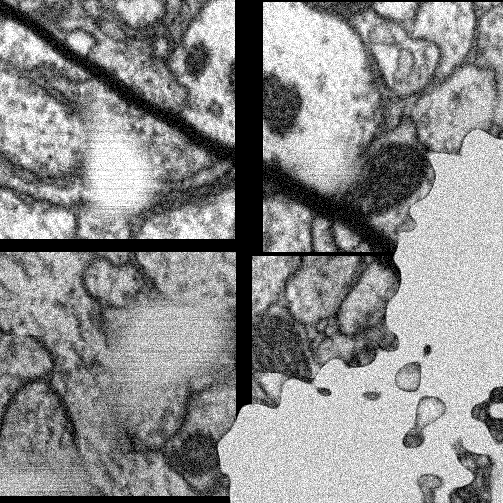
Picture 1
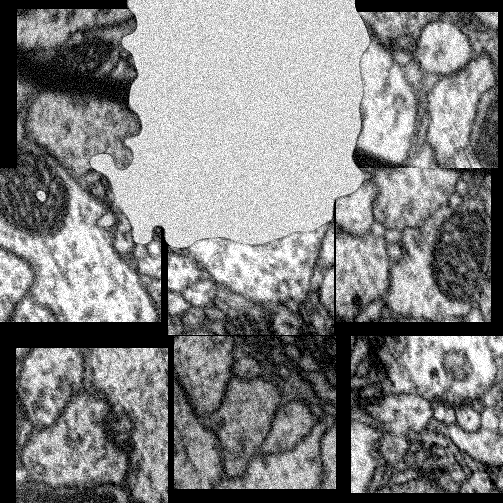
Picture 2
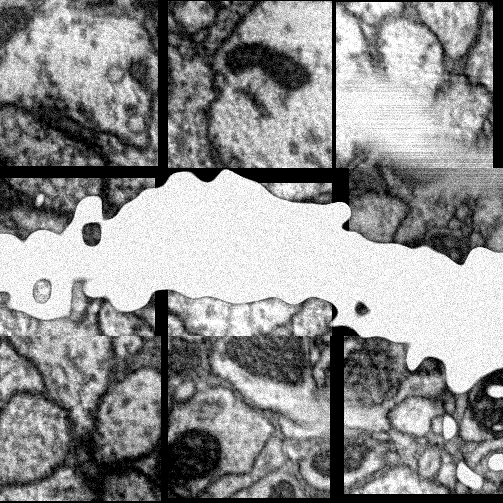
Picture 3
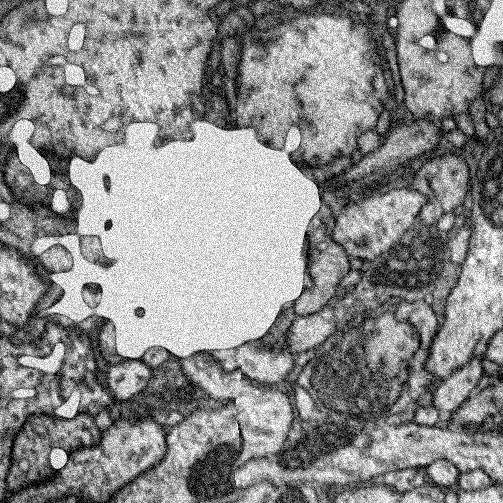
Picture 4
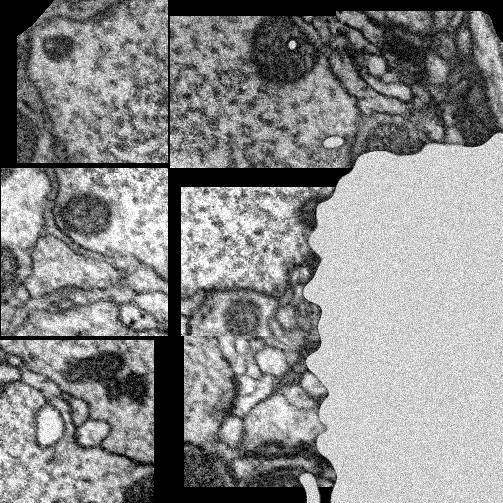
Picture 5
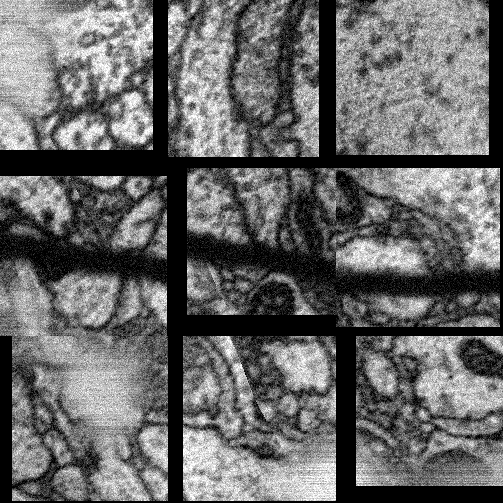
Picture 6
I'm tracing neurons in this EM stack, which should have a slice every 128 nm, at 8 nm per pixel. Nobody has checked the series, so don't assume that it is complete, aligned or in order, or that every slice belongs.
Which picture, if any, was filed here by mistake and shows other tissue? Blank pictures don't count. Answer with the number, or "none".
5

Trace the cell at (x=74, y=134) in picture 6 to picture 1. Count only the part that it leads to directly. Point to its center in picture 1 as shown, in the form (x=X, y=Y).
(x=114, y=319)

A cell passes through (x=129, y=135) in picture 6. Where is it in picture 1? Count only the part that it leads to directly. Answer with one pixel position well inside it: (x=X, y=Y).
(x=114, y=286)

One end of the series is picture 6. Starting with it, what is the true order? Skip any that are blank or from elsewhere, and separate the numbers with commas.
6, 4, 3, 1, 2

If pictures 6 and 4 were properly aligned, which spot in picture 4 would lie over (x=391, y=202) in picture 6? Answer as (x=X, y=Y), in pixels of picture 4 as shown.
(x=213, y=103)

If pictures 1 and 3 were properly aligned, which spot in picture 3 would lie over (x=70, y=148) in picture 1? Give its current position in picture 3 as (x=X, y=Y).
(x=78, y=187)

